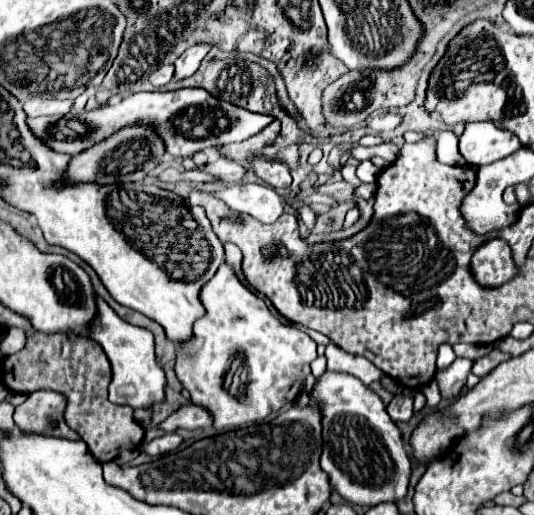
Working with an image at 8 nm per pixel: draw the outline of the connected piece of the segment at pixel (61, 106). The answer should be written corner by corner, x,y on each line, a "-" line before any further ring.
29,99
23,103
23,109
27,117
39,117
39,115
65,115
71,111
73,99

